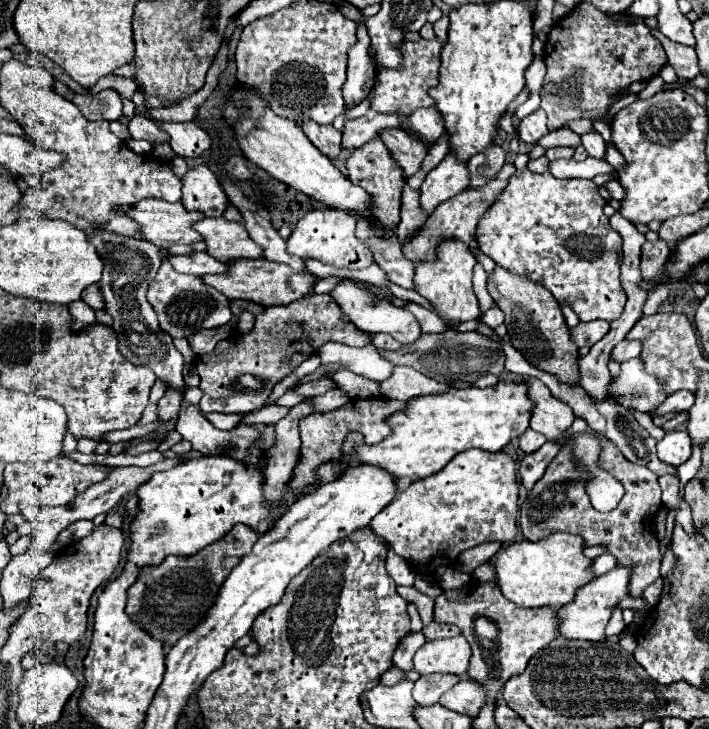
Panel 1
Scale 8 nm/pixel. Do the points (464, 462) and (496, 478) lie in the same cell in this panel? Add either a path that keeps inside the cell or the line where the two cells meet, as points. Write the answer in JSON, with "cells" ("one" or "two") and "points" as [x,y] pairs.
{"cells":"one","points":[[469,467],[475,478]]}

